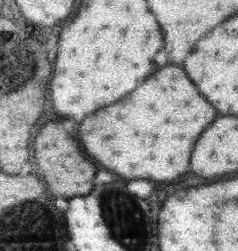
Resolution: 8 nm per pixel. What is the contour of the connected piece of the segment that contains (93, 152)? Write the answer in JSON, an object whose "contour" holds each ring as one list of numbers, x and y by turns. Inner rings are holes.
{"contour":[[163,66,155,74,151,74,141,86,137,86,131,94,121,98,119,102,105,106,95,114,89,114,77,128,77,136,83,144,83,150,95,158,101,168,129,178,129,180,151,180,151,182,165,182,175,180,177,176,185,174,189,168,189,154,193,150,193,144,201,130,209,126,209,122,215,118,215,110,205,102,205,98,195,90,191,80,185,76,183,68,179,66],[95,118,103,122,101,128,95,128]]}

